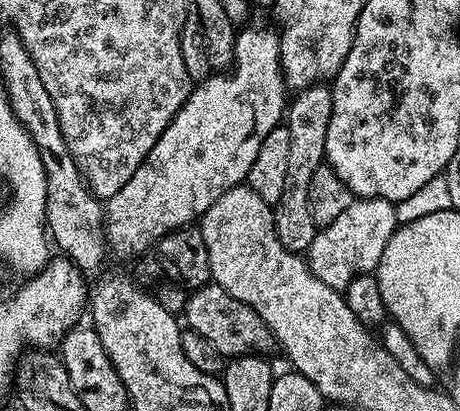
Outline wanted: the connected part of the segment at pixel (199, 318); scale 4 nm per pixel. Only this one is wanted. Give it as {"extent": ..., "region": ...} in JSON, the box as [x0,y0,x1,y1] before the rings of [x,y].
{"extent":[182,282,274,358],"region":[[[213,282],[195,289],[189,295],[182,313],[182,320],[187,331],[195,332],[197,336],[210,342],[210,346],[214,346],[214,350],[218,350],[225,358],[268,354],[268,351],[274,348],[273,336],[258,314],[242,301],[228,296],[226,290]]]}

